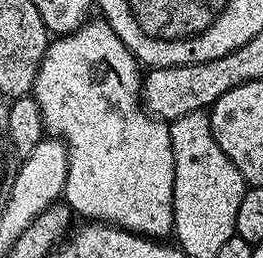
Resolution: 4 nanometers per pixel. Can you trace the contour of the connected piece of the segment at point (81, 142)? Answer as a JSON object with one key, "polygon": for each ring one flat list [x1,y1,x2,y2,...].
{"polygon":[[95,16,71,34,56,37,48,45,35,77,33,97,41,108,44,131,50,137,58,138,67,148,67,179,62,201,76,215,84,214,84,219,110,222,112,226,120,226,145,238,163,240,175,229,175,156,170,125,152,116,143,105,144,77,140,62,129,48,125,48,121,36,117,36,102,17]]}

